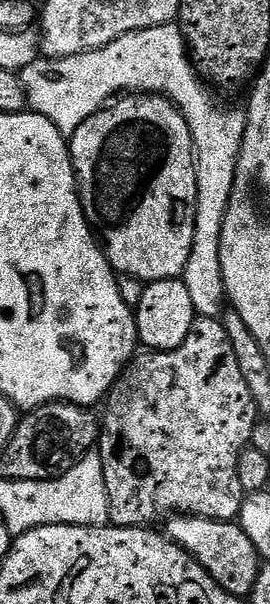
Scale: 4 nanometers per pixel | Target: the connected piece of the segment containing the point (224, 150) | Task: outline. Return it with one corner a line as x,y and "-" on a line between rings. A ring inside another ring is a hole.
175,23
149,27
121,35
121,39
105,47
72,57
52,59
40,56
38,61
29,63
29,67
21,70
19,78
28,93
30,108
52,121
68,139
74,135
77,127
81,127
81,123
85,123
85,119
122,93
154,93
179,106
191,128
199,170
195,242
181,280
185,287
189,287
196,314
199,317
218,318
224,312
225,297
221,271
221,231
233,191
237,159
245,139
247,115
242,108
222,109
211,98
210,91
203,86
204,78
197,72
189,56
187,38
182,28

